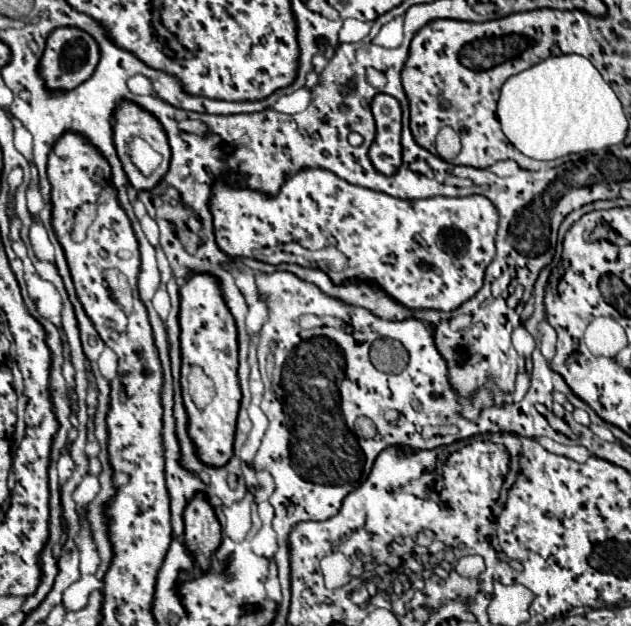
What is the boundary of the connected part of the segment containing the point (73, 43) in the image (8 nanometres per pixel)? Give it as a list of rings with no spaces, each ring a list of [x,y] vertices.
[[[59,28],[53,30],[51,36],[47,38],[47,46],[39,62],[39,76],[43,78],[49,90],[73,90],[87,78],[91,78],[97,62],[99,62],[99,48],[97,42],[87,32],[75,28]]]

